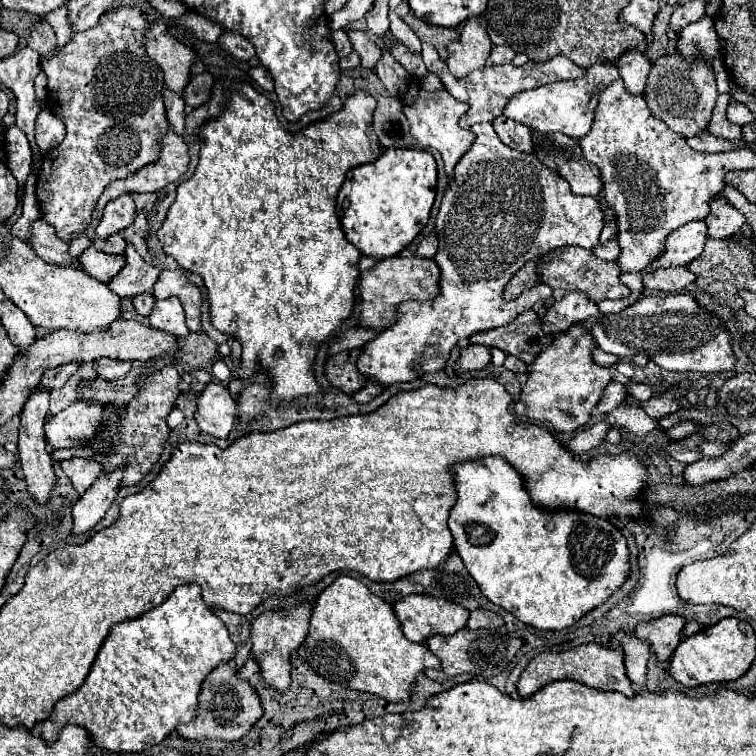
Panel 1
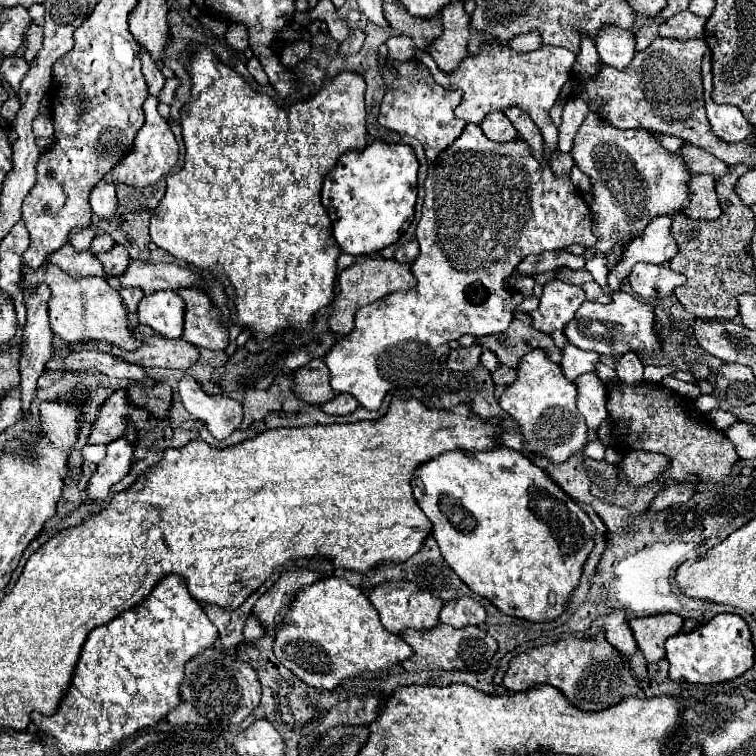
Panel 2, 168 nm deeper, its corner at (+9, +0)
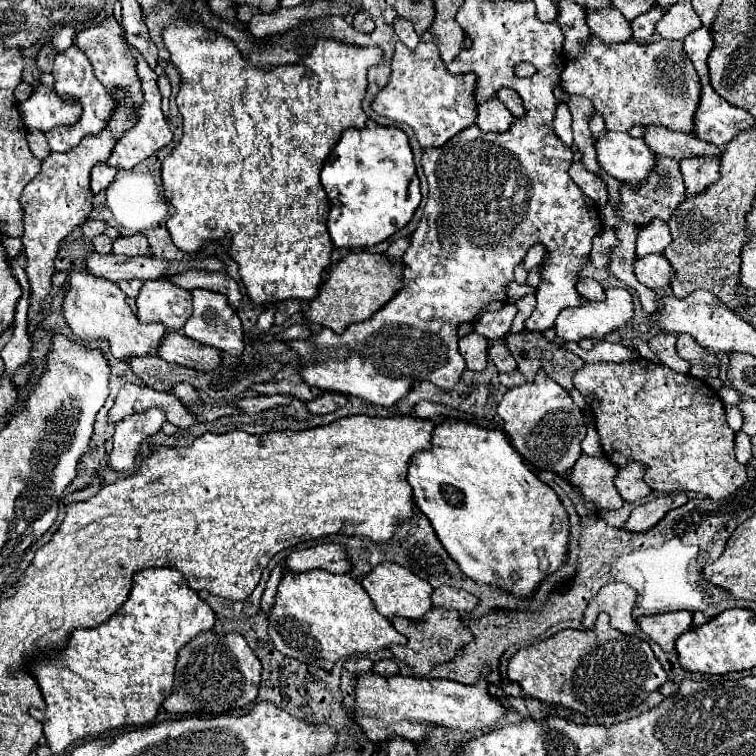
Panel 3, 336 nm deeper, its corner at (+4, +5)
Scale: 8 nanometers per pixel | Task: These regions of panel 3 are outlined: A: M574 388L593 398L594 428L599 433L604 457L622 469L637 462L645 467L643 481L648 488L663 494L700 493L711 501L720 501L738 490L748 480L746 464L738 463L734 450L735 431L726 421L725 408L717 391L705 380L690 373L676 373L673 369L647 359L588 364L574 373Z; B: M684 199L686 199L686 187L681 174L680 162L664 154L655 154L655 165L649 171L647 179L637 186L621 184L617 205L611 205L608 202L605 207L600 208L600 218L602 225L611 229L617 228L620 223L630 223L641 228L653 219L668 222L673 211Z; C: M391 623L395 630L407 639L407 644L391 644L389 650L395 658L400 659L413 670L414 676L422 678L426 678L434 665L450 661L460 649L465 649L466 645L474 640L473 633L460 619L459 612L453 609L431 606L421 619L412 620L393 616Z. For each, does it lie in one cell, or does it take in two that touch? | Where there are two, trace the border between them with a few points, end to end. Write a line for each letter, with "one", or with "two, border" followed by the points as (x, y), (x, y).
A: one
B: one
C: one

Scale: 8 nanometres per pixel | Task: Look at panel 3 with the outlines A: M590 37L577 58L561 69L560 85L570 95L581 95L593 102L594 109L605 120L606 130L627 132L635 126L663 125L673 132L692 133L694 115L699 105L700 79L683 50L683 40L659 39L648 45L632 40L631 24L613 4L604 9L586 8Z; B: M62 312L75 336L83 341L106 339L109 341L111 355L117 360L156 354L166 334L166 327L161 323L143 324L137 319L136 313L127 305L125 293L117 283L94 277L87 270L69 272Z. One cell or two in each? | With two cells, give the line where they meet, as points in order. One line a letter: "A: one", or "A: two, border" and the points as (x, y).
A: two, border (591, 34), (597, 36), (605, 43), (620, 43), (631, 40)
B: one

